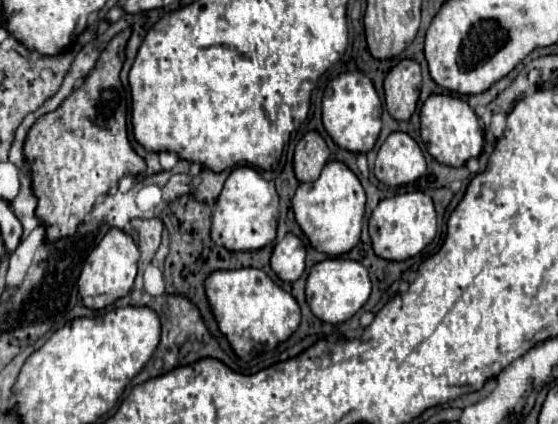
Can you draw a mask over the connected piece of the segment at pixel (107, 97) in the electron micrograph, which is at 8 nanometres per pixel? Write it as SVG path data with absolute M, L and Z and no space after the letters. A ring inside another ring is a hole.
M130 29L118 33L82 87L72 91L56 111L40 117L26 137L24 157L30 165L32 193L38 199L36 217L46 229L46 243L72 237L98 197L106 195L122 177L146 171L144 159L134 153L128 141L126 93L118 77L128 39Z

